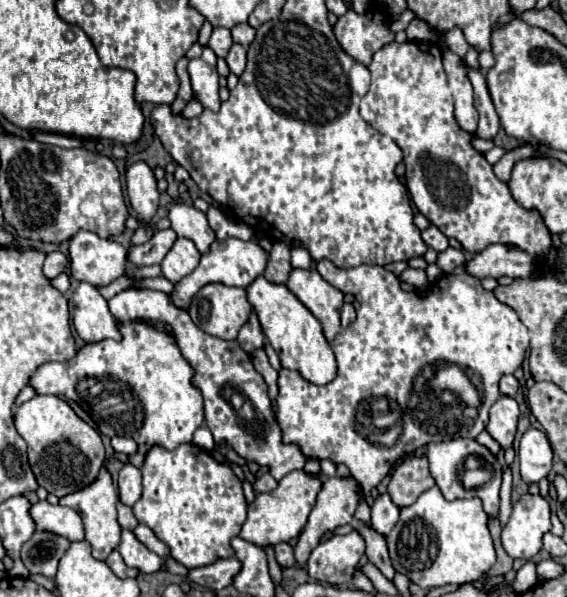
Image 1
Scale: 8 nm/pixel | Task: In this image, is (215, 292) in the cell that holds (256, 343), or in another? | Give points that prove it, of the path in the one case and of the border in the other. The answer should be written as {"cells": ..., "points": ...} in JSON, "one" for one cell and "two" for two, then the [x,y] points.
{"cells":"two","points":[[236,340],[238,333],[240,332],[240,329],[248,322],[248,319],[250,318],[250,315],[253,312]]}

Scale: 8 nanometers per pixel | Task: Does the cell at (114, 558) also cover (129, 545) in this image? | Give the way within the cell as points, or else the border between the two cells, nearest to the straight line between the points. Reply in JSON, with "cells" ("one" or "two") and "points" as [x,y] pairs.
{"cells":"two","points":[[117,550],[120,552],[120,555],[122,555],[122,557],[124,558],[124,563],[126,563],[128,567],[136,568],[139,571],[139,573]]}

